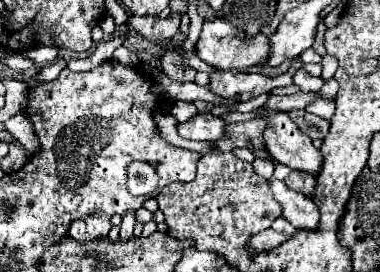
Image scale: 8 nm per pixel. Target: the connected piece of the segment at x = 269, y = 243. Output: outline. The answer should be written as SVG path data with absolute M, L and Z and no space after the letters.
M265 229L265 231L259 231L255 235L251 235L249 243L247 243L247 249L253 251L253 253L261 253L261 251L267 251L267 249L273 249L281 243L285 243L289 237L283 235L283 233L277 233L273 229Z

